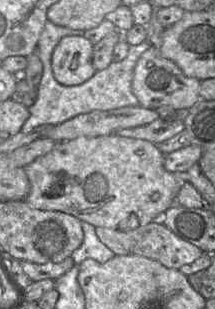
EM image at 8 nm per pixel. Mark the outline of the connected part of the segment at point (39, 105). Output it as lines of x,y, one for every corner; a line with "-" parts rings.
49,21
46,22
37,44
37,52
43,64
42,78
37,87
37,99
28,108
30,116
22,126
22,133
27,133
40,125
58,125
79,114
89,113
94,110
104,111
140,105
139,100
132,91
132,80
138,59
149,48
147,41
138,45
129,45
128,55
125,59
113,61
107,68
97,71
89,80
80,85
64,86
55,79
51,65
54,48
63,37
70,35
84,36
84,32
58,26

